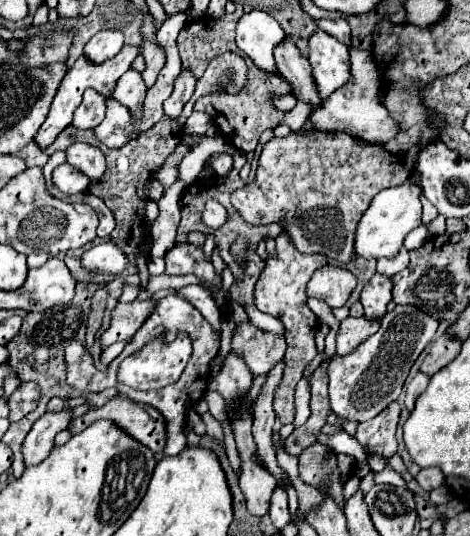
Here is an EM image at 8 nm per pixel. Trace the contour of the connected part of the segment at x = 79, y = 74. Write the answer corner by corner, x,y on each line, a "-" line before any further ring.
124,45
122,51
120,51
116,57
112,57
112,59
108,59
108,61
104,61
104,63
94,63
94,61
90,61
86,55
80,55
80,57
76,59
74,67
68,69
66,77
62,79
62,85
60,85
60,89
58,89
58,95
54,97
54,103
52,103
52,107
50,107
50,113
48,113
44,125
40,127
38,135
34,137
36,145
38,145
38,147
48,147
48,145
56,139
56,135
72,121
72,113
74,113
74,109
82,103
82,95
84,95
86,89
92,87
92,89
100,91
102,95
110,97
110,91
114,89
116,79
120,79
120,77
130,69
130,65
132,65
132,61
134,61
136,57
138,57
138,49
136,49
134,45

